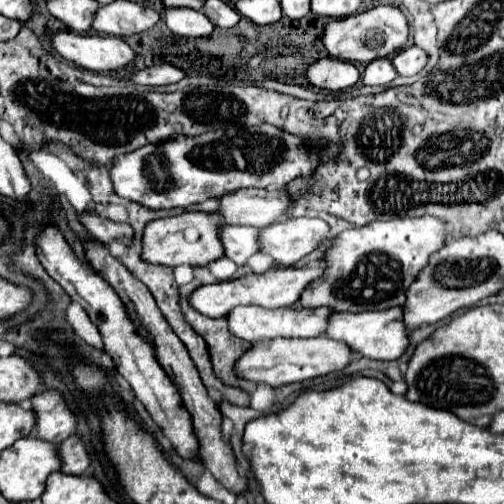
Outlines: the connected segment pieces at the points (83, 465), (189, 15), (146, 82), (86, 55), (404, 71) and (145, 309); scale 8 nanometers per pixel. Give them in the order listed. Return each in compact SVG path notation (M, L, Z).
M73 434L65 442L59 444L59 452L63 458L61 470L67 474L83 474L91 466L91 456L87 452L87 446L79 434Z
M169 8L169 10L165 10L165 22L167 22L167 28L173 34L177 34L177 36L187 34L185 38L209 36L215 30L213 22L203 12L189 10L189 8Z
M159 64L139 70L131 80L143 86L165 86L165 84L179 82L181 78L185 78L185 72L181 68L175 68L171 64Z
M57 32L53 36L53 48L65 60L93 72L119 70L137 58L137 52L117 36Z
M419 46L405 48L393 56L393 66L399 72L399 76L415 76L423 70L427 64L427 52Z
M85 242L83 244L85 248L85 256L87 260L91 262L93 270L105 278L113 290L117 292L117 296L121 298L121 302L125 304L131 320L135 322L135 326L139 326L139 336L149 340L155 348L155 358L157 362L163 366L165 374L169 376L169 380L173 382L173 386L179 390L179 396L181 396L181 402L183 406L187 408L187 412L191 414L191 422L193 422L193 430L195 430L195 436L199 440L199 456L201 456L201 462L203 466L215 476L215 480L219 484L223 484L229 492L233 494L245 494L247 492L247 478L243 478L239 472L237 472L237 460L235 460L235 454L233 454L233 448L231 448L231 442L225 440L223 436L223 414L219 412L217 404L209 398L207 394L207 388L203 386L201 382L201 376L199 372L195 370L195 364L191 362L189 354L187 354L187 348L183 346L183 342L179 342L179 338L175 336L175 332L171 330L171 326L167 324L167 320L163 318L161 310L157 308L157 302L153 298L153 294L147 290L147 286L143 286L143 282L139 282L135 276L131 276L127 272L127 268L109 254L109 248L99 244L99 242Z

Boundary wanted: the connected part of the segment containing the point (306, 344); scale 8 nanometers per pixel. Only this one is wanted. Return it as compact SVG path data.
M327 336L317 338L275 338L267 344L253 344L253 348L237 362L235 372L253 382L267 382L271 386L283 386L291 382L303 382L331 372L343 370L353 362L353 350L345 342L335 342Z

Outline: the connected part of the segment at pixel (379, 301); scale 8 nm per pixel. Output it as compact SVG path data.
M407 216L385 222L377 220L361 228L345 230L335 238L333 248L325 254L327 268L323 278L319 278L319 282L311 282L295 308L329 306L335 312L363 312L403 306L409 286L427 266L431 254L443 248L447 238L449 226L435 216Z

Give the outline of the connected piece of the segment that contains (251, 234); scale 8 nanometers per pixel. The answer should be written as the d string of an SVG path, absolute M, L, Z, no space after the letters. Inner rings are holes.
M223 224L221 230L221 242L225 246L225 256L231 258L237 266L247 264L247 260L261 252L261 244L257 240L257 230L247 226L229 226Z

